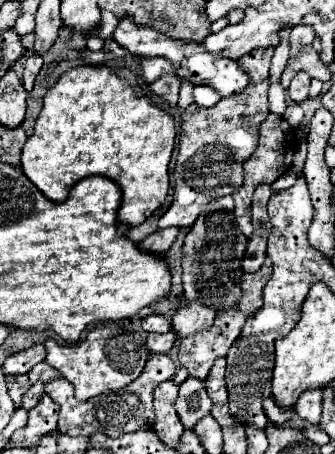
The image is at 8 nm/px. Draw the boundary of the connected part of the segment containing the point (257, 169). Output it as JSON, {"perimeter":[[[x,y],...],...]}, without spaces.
{"perimeter":[[[268,114],[264,124],[260,126],[260,144],[258,144],[256,152],[250,156],[250,162],[244,164],[244,184],[240,186],[238,192],[232,194],[232,198],[234,198],[234,216],[236,216],[236,222],[238,222],[238,228],[244,234],[252,232],[250,200],[252,200],[252,194],[254,194],[256,186],[262,184],[262,182],[274,182],[276,178],[280,178],[290,168],[294,150],[296,150],[296,132],[290,128],[290,124],[282,116]]]}

